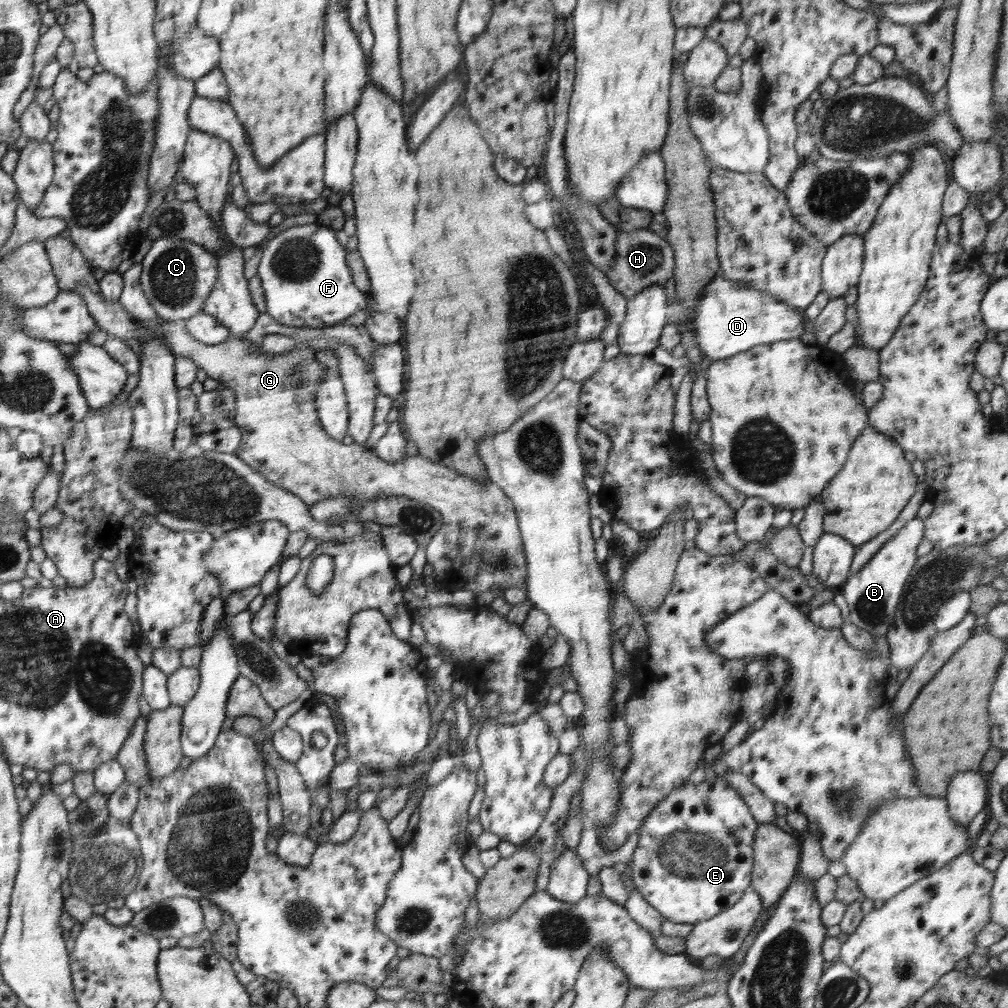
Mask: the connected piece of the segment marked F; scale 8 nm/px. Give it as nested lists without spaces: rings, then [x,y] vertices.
[[[314,222],[281,231],[265,244],[257,276],[266,294],[266,313],[276,322],[298,328],[324,328],[364,310],[366,295],[356,288],[352,280],[351,270],[347,264],[347,252],[339,244],[336,233],[337,231],[332,231],[330,227],[319,226]]]

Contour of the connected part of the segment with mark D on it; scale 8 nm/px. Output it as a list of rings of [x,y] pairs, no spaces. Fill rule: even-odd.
[[[720,273],[706,285],[696,305],[694,330],[701,354],[711,361],[720,361],[758,345],[800,339],[805,333],[804,310],[788,306],[762,291],[752,289]]]

